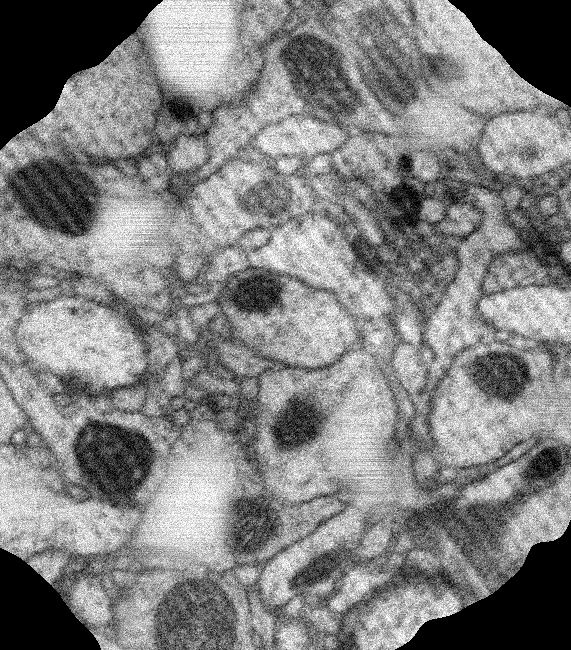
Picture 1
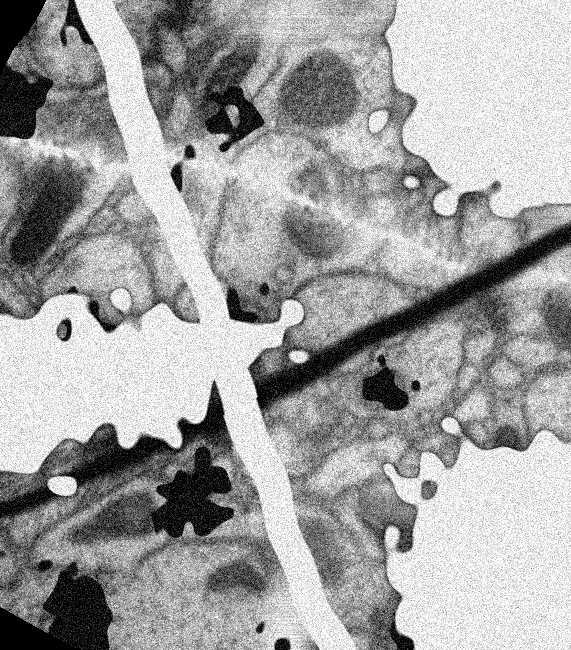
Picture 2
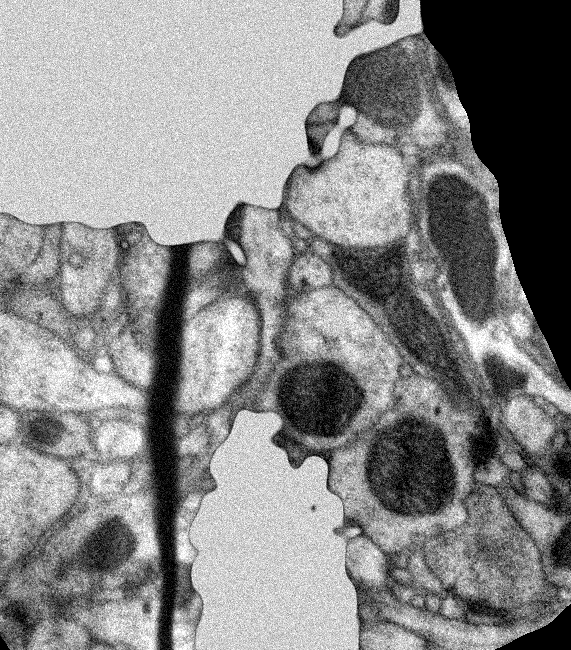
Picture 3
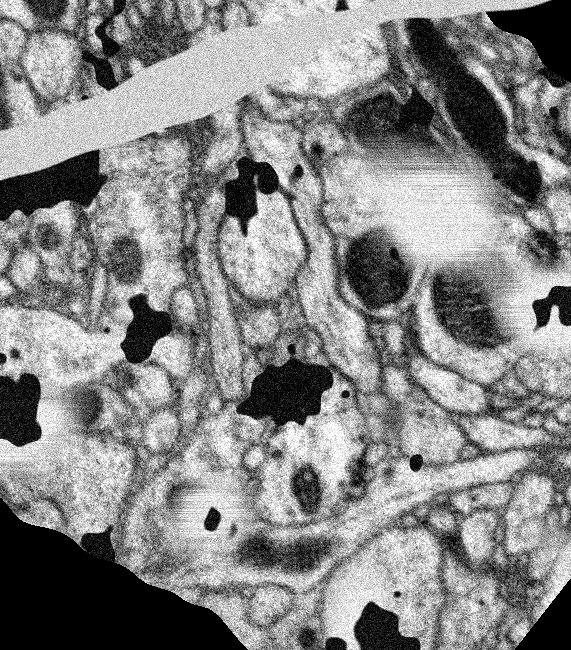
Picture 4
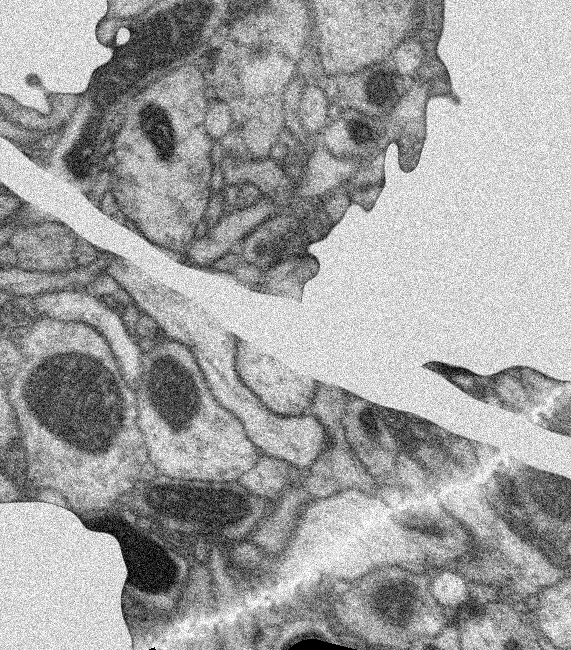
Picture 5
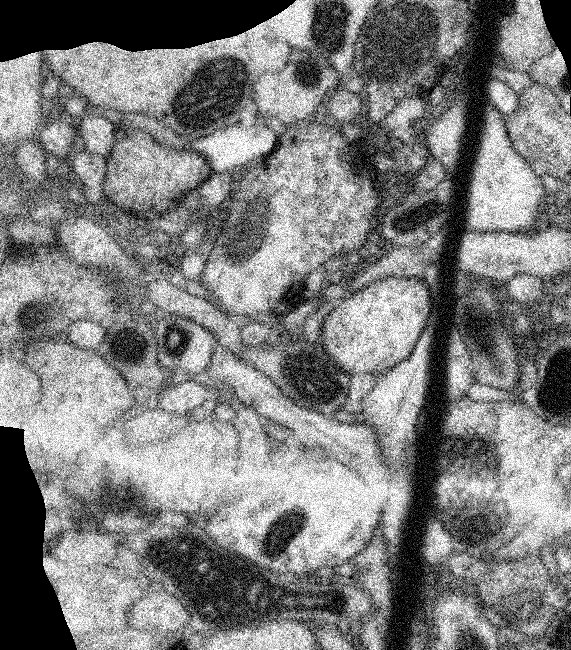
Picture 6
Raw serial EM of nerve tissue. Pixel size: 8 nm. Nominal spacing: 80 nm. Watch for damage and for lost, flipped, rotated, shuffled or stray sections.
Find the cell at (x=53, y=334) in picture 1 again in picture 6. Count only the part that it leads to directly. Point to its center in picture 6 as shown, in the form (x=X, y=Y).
(x=318, y=513)

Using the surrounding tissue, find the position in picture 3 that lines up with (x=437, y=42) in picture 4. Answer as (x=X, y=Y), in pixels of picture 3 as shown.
(x=465, y=221)

